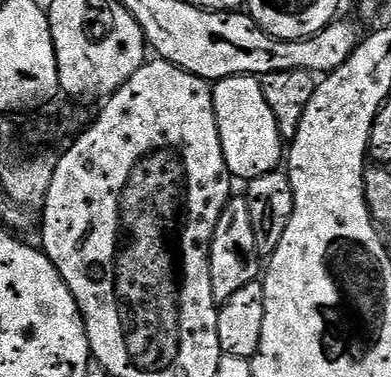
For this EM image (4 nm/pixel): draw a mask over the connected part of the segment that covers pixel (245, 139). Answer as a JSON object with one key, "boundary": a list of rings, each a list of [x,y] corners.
{"boundary":[[[250,74],[222,78],[214,83],[213,100],[227,173],[232,179],[250,180],[280,169],[285,158],[285,139],[277,128],[269,100],[263,95],[262,81]]]}

